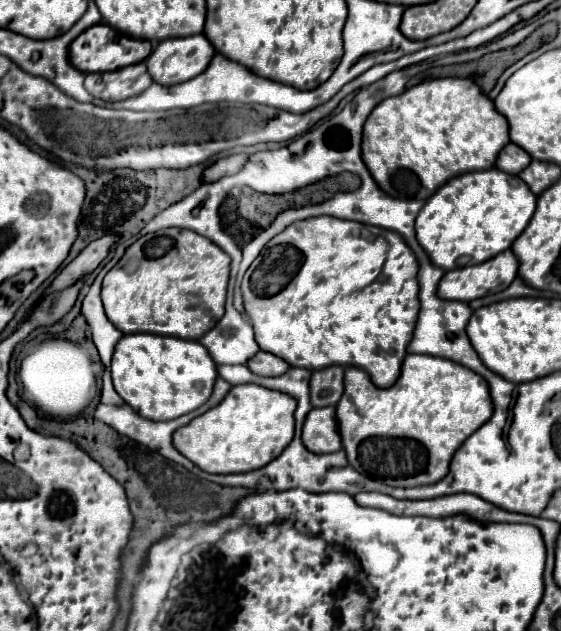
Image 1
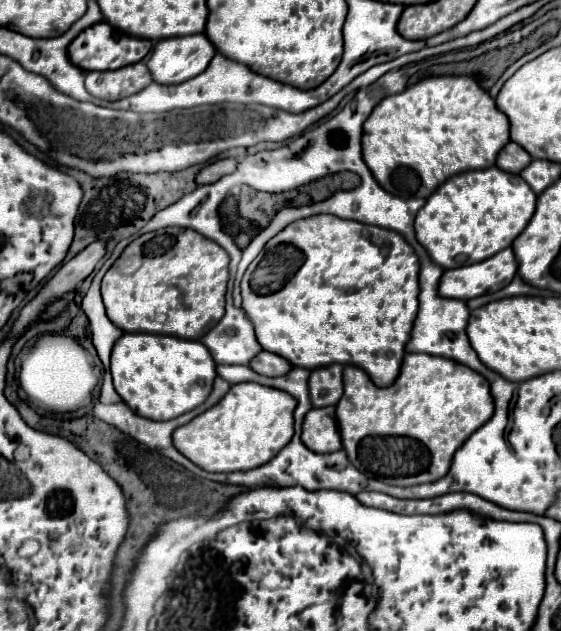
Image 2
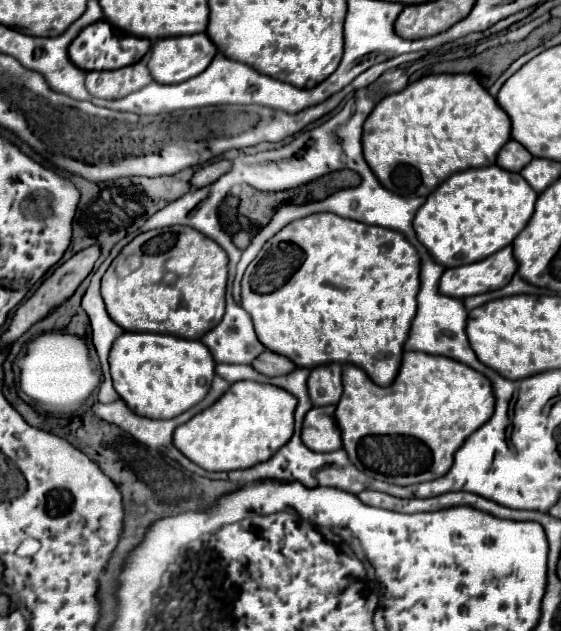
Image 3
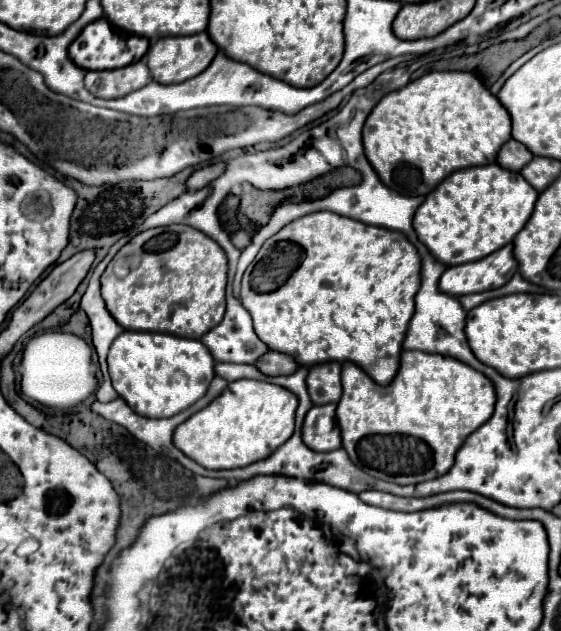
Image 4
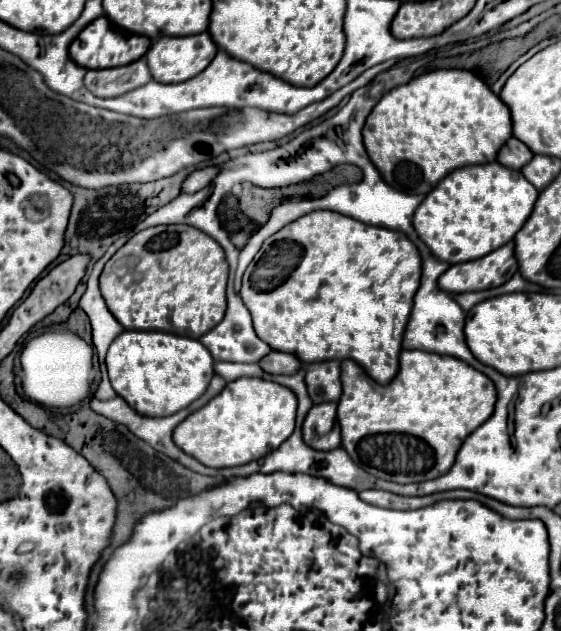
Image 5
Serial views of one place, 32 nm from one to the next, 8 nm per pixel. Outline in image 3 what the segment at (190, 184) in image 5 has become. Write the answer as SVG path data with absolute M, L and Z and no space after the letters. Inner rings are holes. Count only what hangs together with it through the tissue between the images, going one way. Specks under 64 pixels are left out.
M218 160L218 162L212 162L204 168L200 168L194 178L192 178L192 184L196 188L202 188L202 186L208 186L212 182L216 182L224 172L230 172L232 170L232 162L230 160Z

